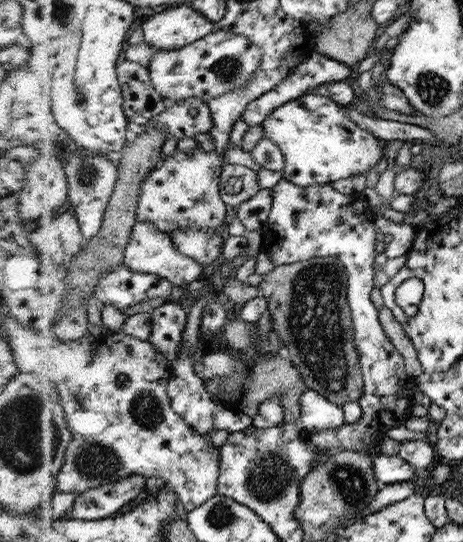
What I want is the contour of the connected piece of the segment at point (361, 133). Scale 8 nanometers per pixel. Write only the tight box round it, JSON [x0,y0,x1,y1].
[264,93,383,186]

